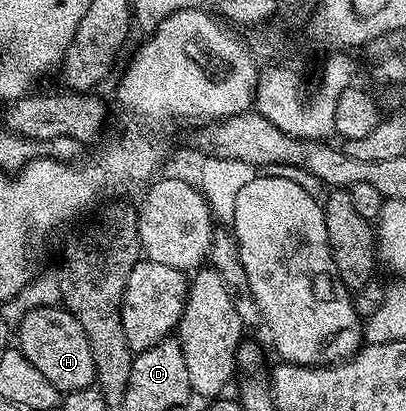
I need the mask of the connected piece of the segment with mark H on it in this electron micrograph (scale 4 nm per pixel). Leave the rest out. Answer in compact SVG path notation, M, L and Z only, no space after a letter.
M42 305L28 309L17 323L17 329L17 348L29 359L29 363L33 363L33 367L37 367L37 371L41 371L41 375L45 375L45 379L49 379L49 383L53 383L53 387L59 389L60 394L90 389L95 385L93 347L89 347L85 327L77 323L66 307Z

